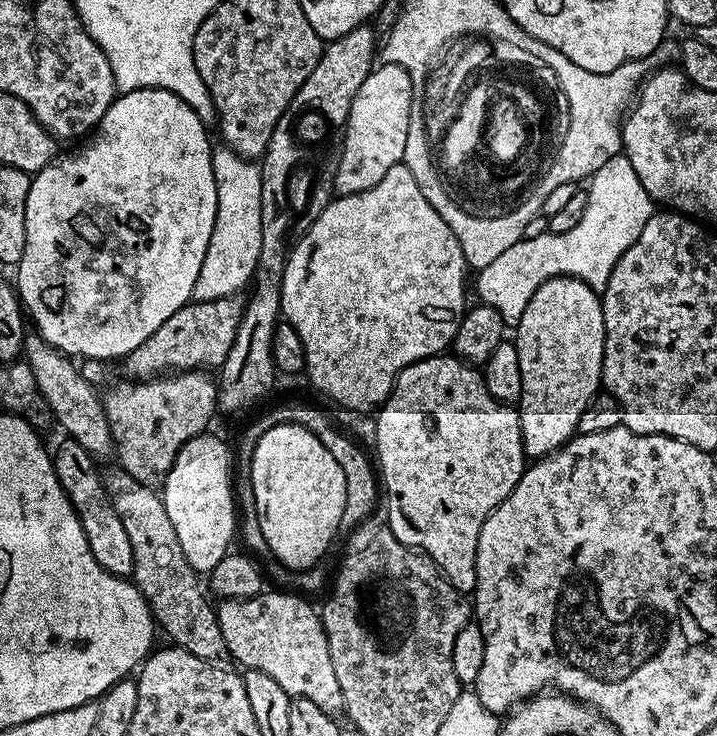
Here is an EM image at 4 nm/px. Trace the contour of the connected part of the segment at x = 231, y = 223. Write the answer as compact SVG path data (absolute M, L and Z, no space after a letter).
M220 146L213 151L212 165L214 166L214 182L218 190L218 210L216 211L214 234L210 234L210 246L206 246L206 258L202 258L202 270L198 270L198 282L194 282L194 290L192 291L192 300L198 302L210 302L214 298L235 296L241 291L239 288L247 289L258 262L258 250L262 250L262 174L260 173L260 164L251 160L244 160L238 153L231 152L229 148Z

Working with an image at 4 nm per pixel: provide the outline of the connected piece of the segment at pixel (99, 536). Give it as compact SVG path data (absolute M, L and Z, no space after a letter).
M64 438L60 449L54 452L54 463L58 482L62 490L70 498L78 518L82 522L82 530L86 530L86 542L90 546L90 554L98 558L98 566L102 566L115 576L131 577L134 570L134 553L130 546L130 538L122 527L122 518L114 511L114 506L104 489L104 478L97 461L78 442Z

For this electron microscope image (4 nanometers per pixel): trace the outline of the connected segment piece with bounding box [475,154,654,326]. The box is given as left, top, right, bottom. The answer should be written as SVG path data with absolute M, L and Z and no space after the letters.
M623 154L610 158L610 162L602 162L600 169L587 181L586 191L586 210L578 226L564 232L548 230L533 240L522 239L494 258L490 266L475 273L479 303L494 306L494 310L502 314L505 325L516 325L522 318L522 310L526 310L526 302L534 298L534 290L555 281L552 280L555 276L585 280L591 288L602 290L608 285L618 258L633 244L638 234L642 234L642 226L646 226L654 214L652 197Z

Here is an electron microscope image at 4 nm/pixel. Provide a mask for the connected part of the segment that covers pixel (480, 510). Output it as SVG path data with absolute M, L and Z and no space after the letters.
M441 354L438 356L427 356L424 360L414 362L410 366L406 366L401 372L396 375L396 384L392 387L392 392L389 394L388 399L384 401L382 407L375 413L376 416L376 456L375 459L380 459L378 468L379 475L382 477L382 488L386 493L386 500L388 496L388 517L386 517L386 523L388 529L394 534L394 538L398 538L398 542L402 542L407 548L415 548L429 556L433 562L439 566L441 572L443 572L445 578L456 587L462 594L472 594L476 590L476 555L478 554L478 534L482 530L482 526L486 522L488 515L505 500L508 495L514 490L514 486L520 480L520 475L523 474L526 467L526 457L524 454L524 439L520 433L520 414L519 411L511 404L503 404L501 400L495 400L490 394L490 390L486 390L486 382L484 381L484 373L479 367L465 364L463 360L457 358L452 354Z

